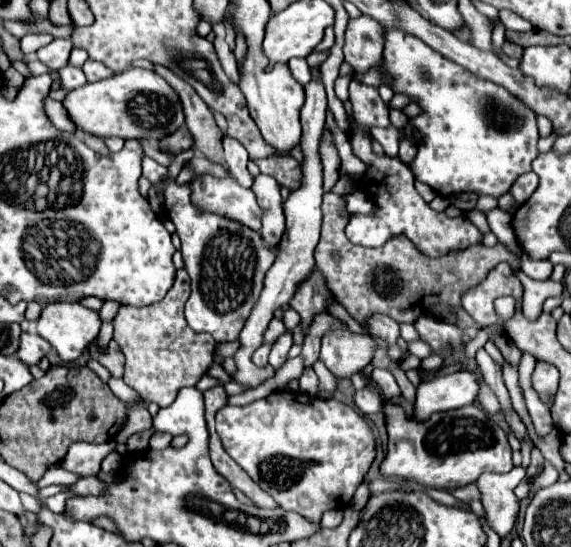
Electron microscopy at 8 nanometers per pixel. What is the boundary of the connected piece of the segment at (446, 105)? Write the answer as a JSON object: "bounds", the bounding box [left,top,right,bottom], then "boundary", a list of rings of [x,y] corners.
{"bounds":[355,29,539,197],"boundary":[[[387,29],[385,33],[383,63],[379,67],[373,67],[367,75],[355,75],[355,79],[365,85],[379,87],[383,83],[381,73],[389,73],[393,77],[395,93],[405,93],[423,107],[423,113],[413,119],[413,123],[417,123],[423,131],[423,149],[417,151],[415,159],[409,163],[409,169],[413,171],[415,179],[427,183],[439,195],[449,197],[453,193],[475,191],[479,195],[499,197],[509,191],[519,175],[531,171],[539,141],[535,115],[525,109],[525,105],[521,105],[517,97],[513,97],[511,93],[507,95],[502,86],[477,77],[461,65],[446,59],[441,53],[433,51],[421,39],[395,29]]]}

